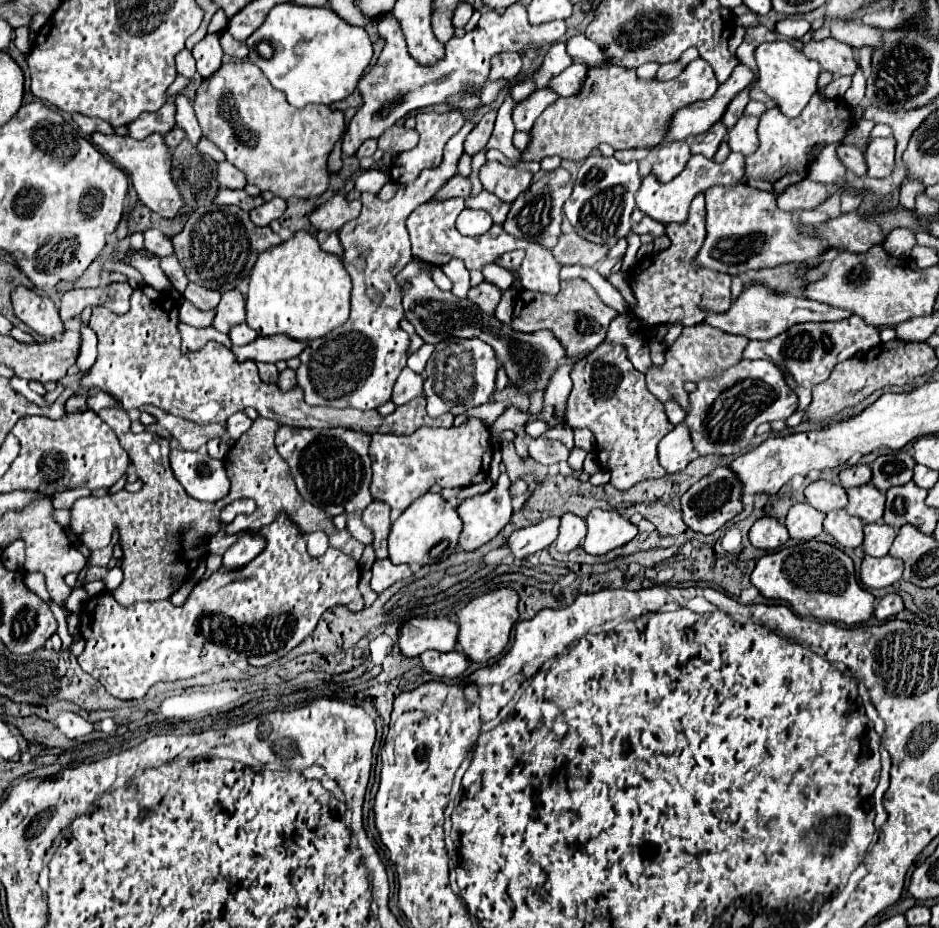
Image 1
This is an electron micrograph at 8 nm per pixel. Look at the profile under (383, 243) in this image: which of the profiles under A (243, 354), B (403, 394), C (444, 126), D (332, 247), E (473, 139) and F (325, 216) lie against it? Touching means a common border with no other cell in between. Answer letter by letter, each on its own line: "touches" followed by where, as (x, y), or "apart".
A: touches (303, 349)
B: touches (395, 381)
C: touches (441, 159)
D: touches (342, 244)
E: touches (466, 136)
F: touches (353, 219)

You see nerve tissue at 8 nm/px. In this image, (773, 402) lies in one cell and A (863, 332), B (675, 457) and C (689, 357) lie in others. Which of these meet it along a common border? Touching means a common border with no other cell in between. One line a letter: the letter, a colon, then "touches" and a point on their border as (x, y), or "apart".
A: touches (783, 374)
B: touches (689, 437)
C: touches (722, 372)

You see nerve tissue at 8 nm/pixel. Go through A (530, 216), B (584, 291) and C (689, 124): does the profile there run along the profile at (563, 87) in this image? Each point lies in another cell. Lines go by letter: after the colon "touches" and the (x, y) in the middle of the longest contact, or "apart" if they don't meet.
A: apart
B: apart
C: apart

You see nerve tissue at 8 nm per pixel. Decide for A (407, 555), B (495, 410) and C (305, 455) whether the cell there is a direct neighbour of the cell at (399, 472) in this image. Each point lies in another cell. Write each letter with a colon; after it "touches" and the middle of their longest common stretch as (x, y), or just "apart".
A: touches (408, 505)
B: touches (483, 422)
C: touches (371, 468)

